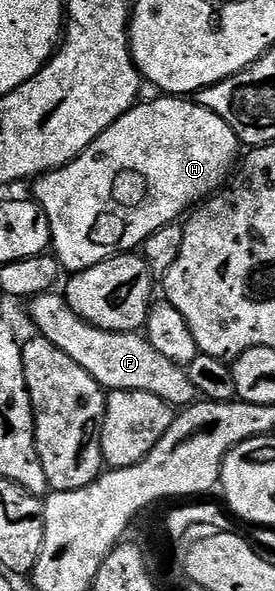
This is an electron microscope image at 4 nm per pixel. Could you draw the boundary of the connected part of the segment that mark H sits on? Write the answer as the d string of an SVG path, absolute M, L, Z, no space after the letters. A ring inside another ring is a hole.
M158 98L153 100L152 103L143 101L132 107L116 123L109 125L109 129L105 129L105 133L101 133L101 137L97 137L97 141L93 141L93 145L89 145L89 149L85 149L76 159L69 161L69 165L59 167L55 171L47 171L34 180L35 195L33 194L33 199L34 202L42 207L43 212L47 214L47 220L51 226L53 254L59 260L60 268L64 272L83 271L87 267L97 265L101 261L112 259L114 255L131 253L136 249L142 248L144 241L153 233L157 233L157 229L161 229L165 225L176 222L180 217L186 216L192 208L214 195L216 191L220 190L228 182L229 176L232 174L233 168L241 155L241 144L239 138L233 133L233 129L229 129L229 125L225 125L225 121L221 121L221 117L217 117L217 113L205 109L199 102L192 101L190 98Z

